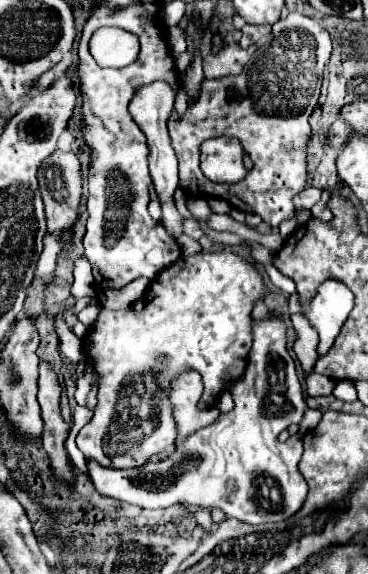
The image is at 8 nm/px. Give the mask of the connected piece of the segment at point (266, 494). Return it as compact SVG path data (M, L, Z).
M268 315L266 319L262 321L252 321L252 349L250 349L250 355L248 355L248 365L246 365L246 371L242 375L242 379L238 379L234 383L234 387L230 389L232 397L234 397L234 409L228 411L228 413L222 413L212 425L208 427L202 427L198 429L196 433L192 433L190 437L186 437L182 441L180 447L176 447L176 451L172 455L168 455L166 459L160 459L160 461L148 461L144 463L142 467L132 467L132 469L112 469L112 467L102 467L90 459L86 459L86 467L88 467L88 475L94 483L94 487L98 489L100 495L104 497L112 497L112 499L120 499L120 501L126 501L126 503L132 503L132 505L138 505L138 507L146 507L146 509L160 509L160 507L172 507L176 503L180 505L190 505L190 507L198 507L198 509L220 509L226 517L236 517L244 523L276 523L276 521L284 521L286 517L290 517L292 513L296 513L302 503L306 501L306 495L308 495L308 485L306 481L302 479L302 475L298 473L298 461L302 457L302 447L294 447L294 441L286 441L286 443L280 443L278 441L278 435L288 429L290 425L294 423L300 423L304 413L308 411L308 405L306 405L306 399L304 399L304 393L302 393L302 387L300 387L300 381L298 381L298 375L296 375L296 365L294 365L294 359L290 357L288 349L286 349L286 325L282 321L280 315Z

